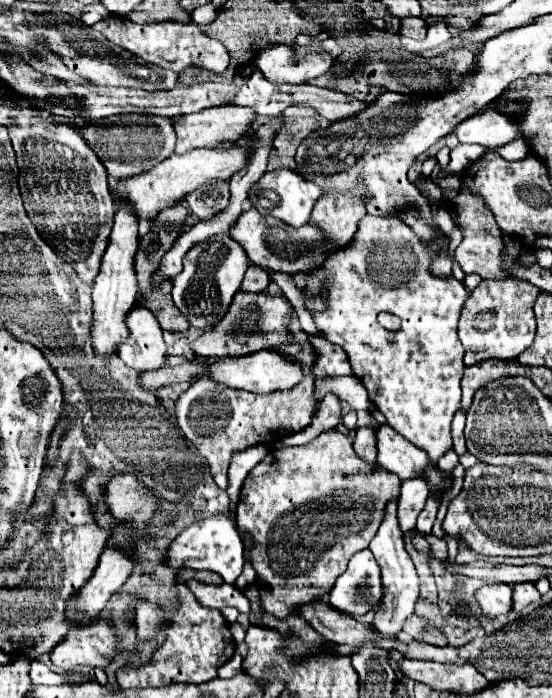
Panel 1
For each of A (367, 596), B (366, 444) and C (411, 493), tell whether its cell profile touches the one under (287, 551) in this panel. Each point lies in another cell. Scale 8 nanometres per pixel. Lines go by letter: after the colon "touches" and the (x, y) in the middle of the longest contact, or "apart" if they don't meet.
A: touches (345, 570)
B: touches (359, 456)
C: touches (400, 490)

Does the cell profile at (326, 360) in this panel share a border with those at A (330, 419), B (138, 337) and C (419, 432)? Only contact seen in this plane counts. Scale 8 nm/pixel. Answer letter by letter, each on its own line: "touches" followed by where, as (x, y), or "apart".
A: apart
B: apart
C: touches (343, 351)

